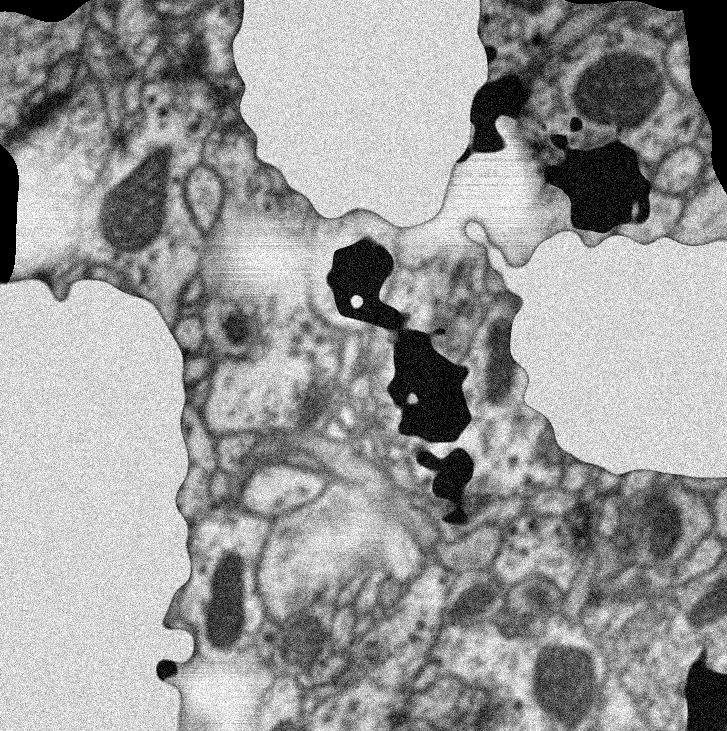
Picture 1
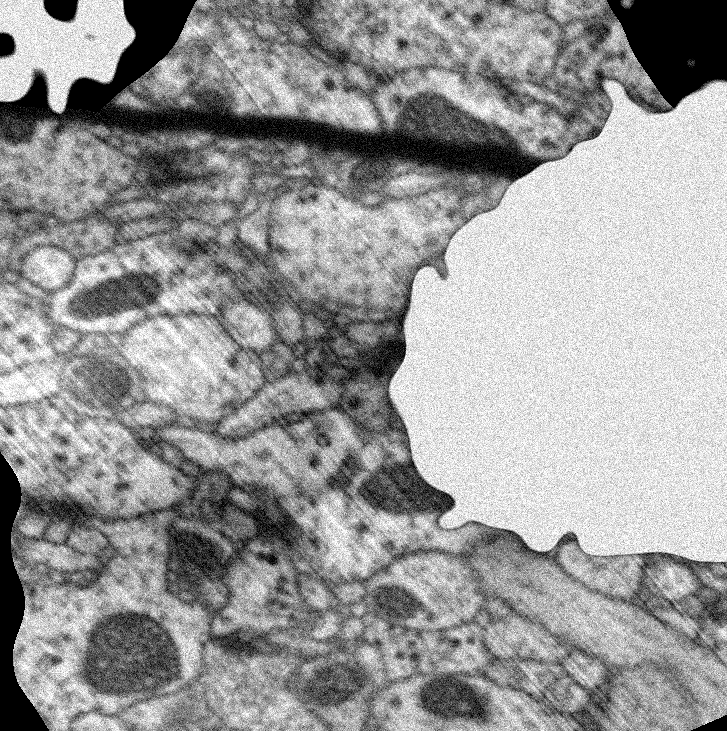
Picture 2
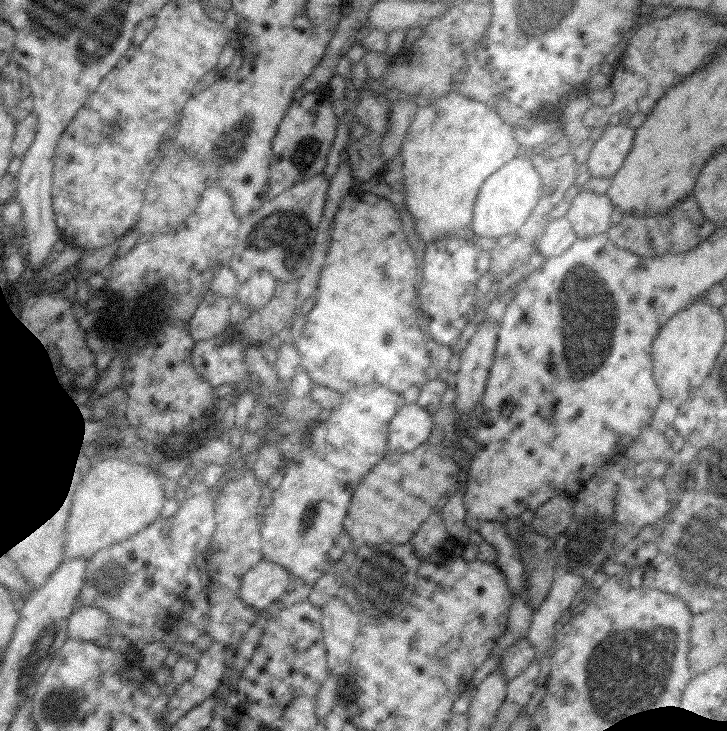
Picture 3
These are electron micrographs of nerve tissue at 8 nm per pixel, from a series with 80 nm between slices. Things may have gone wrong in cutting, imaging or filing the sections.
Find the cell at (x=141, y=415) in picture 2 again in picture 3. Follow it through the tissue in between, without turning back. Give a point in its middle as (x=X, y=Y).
(x=427, y=541)

